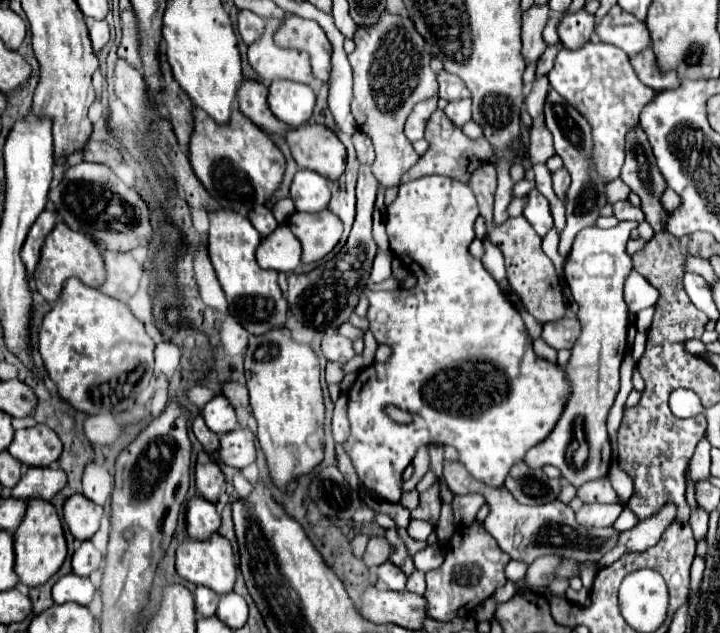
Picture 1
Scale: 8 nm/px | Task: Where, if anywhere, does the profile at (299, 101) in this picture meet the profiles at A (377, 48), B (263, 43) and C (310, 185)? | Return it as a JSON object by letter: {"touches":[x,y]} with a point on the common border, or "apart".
{"A":"apart","B":{"touches":[292,81]},"C":"apart"}

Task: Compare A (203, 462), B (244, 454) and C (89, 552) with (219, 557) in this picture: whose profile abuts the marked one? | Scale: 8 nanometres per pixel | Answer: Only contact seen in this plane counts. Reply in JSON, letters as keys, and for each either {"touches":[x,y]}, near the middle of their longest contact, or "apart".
{"A":"apart","B":"apart","C":"apart"}

